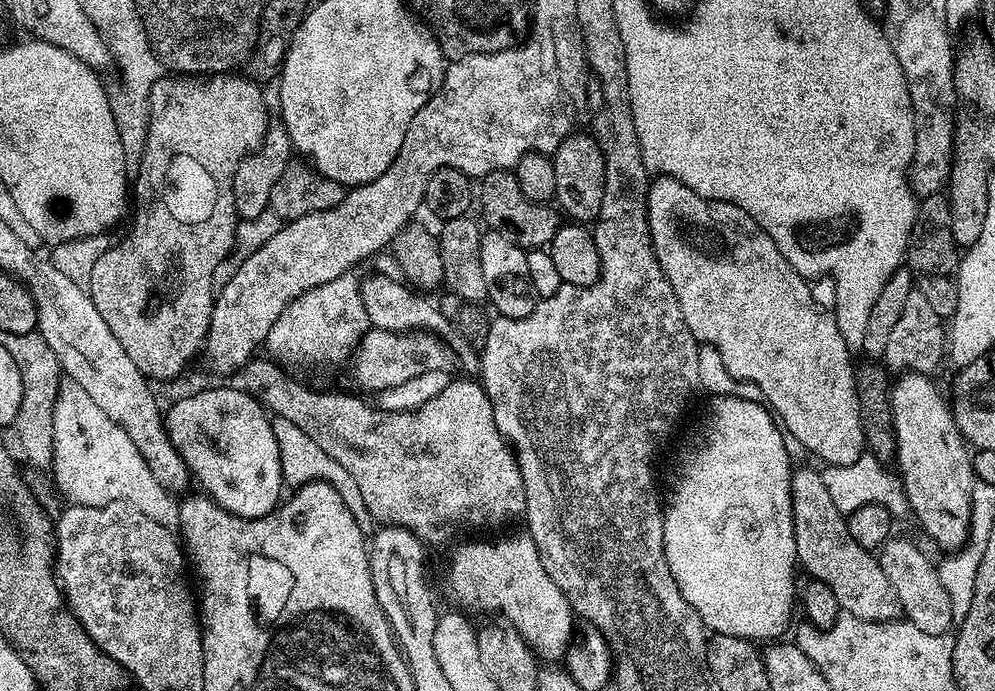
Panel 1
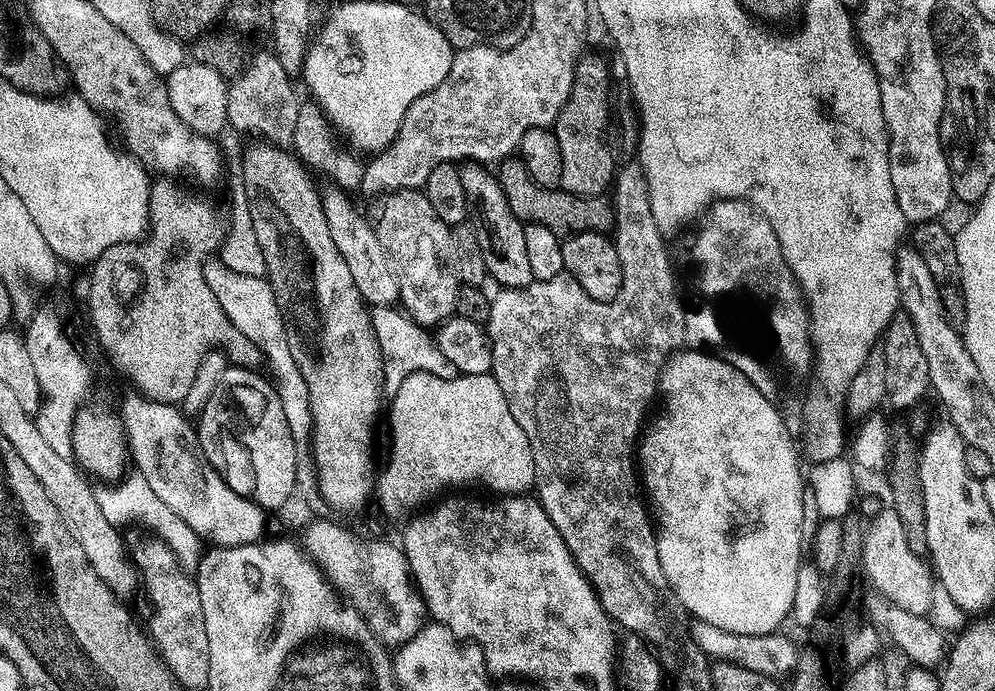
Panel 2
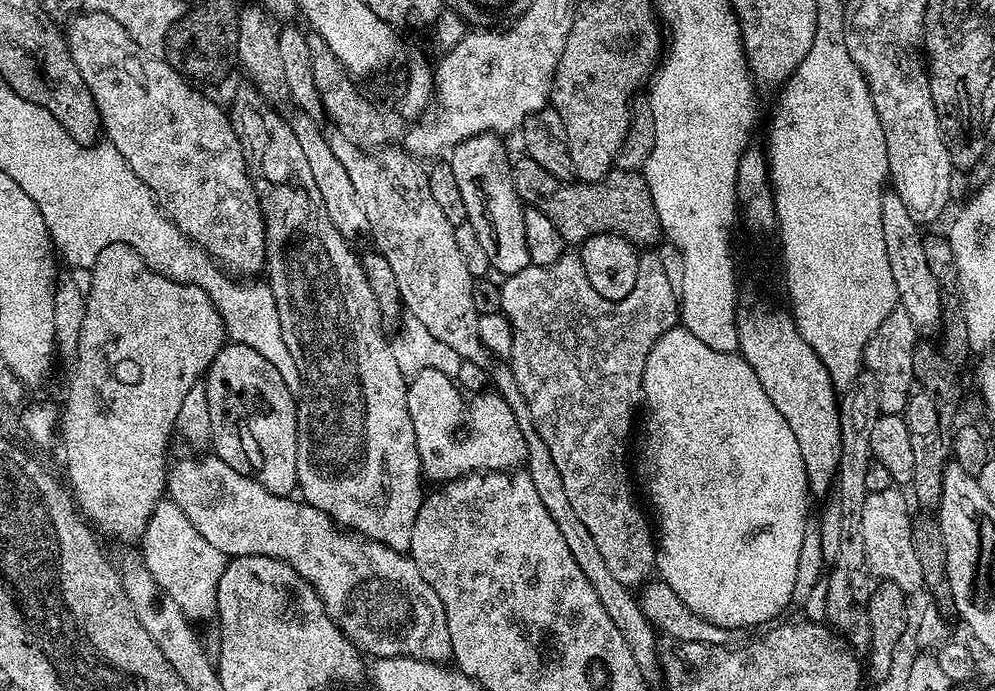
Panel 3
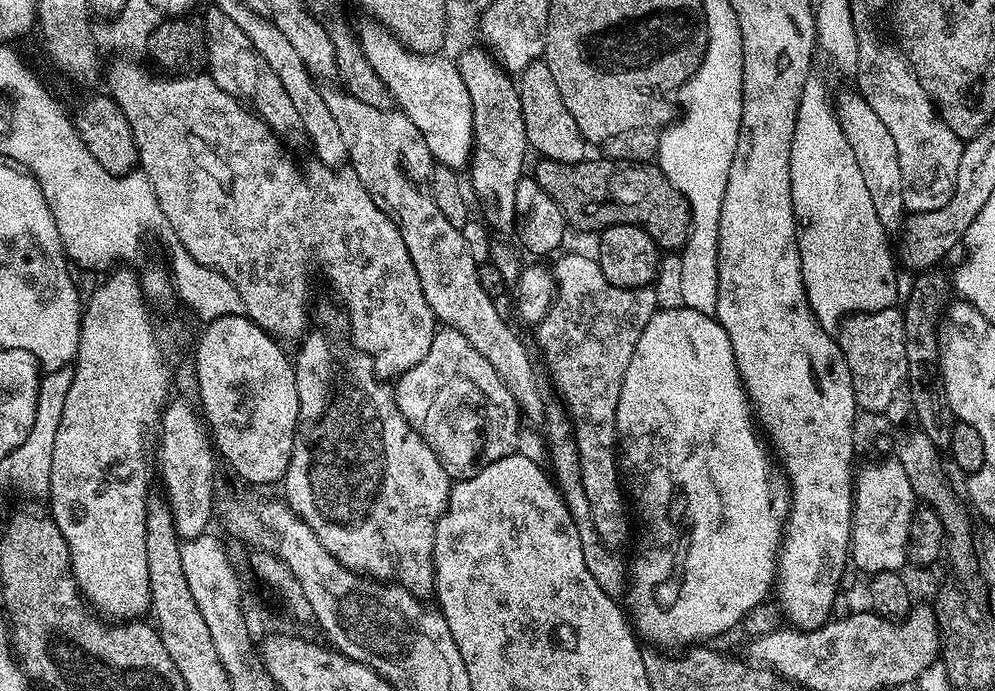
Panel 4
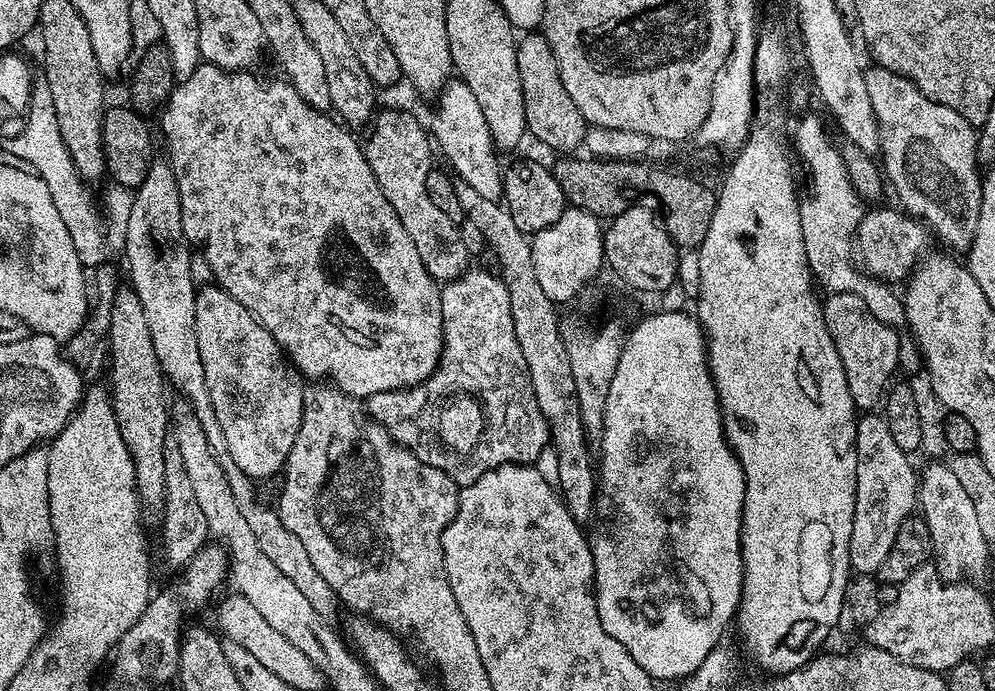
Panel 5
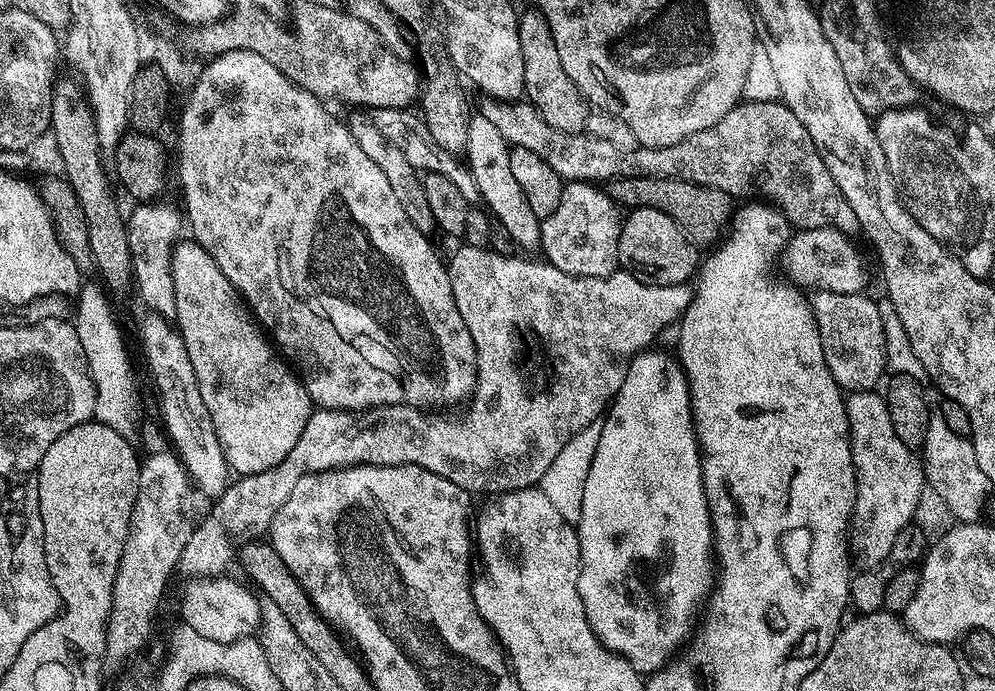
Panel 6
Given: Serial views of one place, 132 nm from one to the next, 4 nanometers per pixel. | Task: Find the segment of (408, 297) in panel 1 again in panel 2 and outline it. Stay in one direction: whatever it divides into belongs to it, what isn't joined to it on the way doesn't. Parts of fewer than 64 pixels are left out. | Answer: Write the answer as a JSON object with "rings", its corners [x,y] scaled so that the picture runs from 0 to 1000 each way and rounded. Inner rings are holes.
{"rings":[[[338,272],[323,282],[324,304],[328,310],[328,327],[332,327],[332,344],[336,344],[336,356],[340,356],[340,368],[348,378],[352,391],[352,402],[356,402],[356,414],[360,414],[360,425],[367,441],[375,447],[386,446],[389,440],[398,440],[402,431],[402,415],[398,392],[394,388],[388,362],[384,362],[384,350],[380,344],[377,329],[364,308],[360,307],[349,276]]]}

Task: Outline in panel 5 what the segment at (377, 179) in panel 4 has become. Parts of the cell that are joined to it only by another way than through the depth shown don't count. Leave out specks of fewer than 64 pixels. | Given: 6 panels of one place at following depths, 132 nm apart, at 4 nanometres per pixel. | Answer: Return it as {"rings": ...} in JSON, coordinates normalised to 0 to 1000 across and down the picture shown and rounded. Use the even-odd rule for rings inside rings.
{"rings":[[[382,159],[377,164],[373,185],[370,204],[367,201],[364,208],[366,227],[372,234],[372,246],[376,246],[376,258],[380,258],[392,298],[396,298],[396,310],[400,310],[404,327],[408,327],[408,339],[412,339],[430,395],[440,408],[457,404],[471,386],[472,372],[468,356],[464,356],[460,326],[452,321],[452,315],[432,292],[432,281],[428,276],[432,203],[427,181],[425,185],[410,162]]]}

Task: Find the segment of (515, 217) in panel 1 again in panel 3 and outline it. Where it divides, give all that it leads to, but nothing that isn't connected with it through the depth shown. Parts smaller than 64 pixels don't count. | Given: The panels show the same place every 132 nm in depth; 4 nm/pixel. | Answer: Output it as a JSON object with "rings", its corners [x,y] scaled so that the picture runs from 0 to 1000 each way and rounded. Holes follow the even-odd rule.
{"rings":[[[527,223],[524,224],[524,232],[515,232],[515,256],[524,291],[545,304],[549,315],[557,321],[557,333],[561,333],[568,355],[582,356],[589,344],[606,336],[619,336],[640,356],[659,353],[665,347],[661,310],[657,304],[653,275],[642,247],[616,246],[596,266],[572,263],[549,252],[549,246],[541,240],[541,234]]]}

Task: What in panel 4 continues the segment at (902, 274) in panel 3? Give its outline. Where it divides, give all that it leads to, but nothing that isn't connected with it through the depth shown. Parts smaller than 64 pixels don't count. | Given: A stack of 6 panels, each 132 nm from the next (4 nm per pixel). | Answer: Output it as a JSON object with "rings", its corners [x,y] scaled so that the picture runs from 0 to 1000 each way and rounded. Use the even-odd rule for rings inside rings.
{"rings":[[[853,130],[838,145],[840,169],[850,194],[850,205],[854,205],[854,217],[858,217],[858,230],[862,233],[862,246],[866,246],[866,259],[870,263],[870,275],[878,291],[878,304],[890,333],[901,333],[906,329],[910,311],[909,265],[907,263],[907,240],[903,240],[903,211],[898,211],[898,200],[894,188],[874,159],[872,149],[864,140],[863,133]]]}

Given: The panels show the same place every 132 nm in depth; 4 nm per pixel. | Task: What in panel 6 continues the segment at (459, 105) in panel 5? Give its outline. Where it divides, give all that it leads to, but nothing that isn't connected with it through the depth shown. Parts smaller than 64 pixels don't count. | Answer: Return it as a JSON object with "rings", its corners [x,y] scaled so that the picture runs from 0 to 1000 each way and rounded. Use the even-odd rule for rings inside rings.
{"rings":[[[478,165],[470,175],[470,198],[466,207],[468,236],[476,263],[482,276],[485,300],[496,314],[497,323],[509,327],[509,339],[519,352],[520,360],[543,359],[544,314],[533,304],[529,294],[529,284],[525,281],[525,269],[521,269],[517,252],[513,246],[513,210],[501,194],[501,182],[492,177],[484,165]]]}

